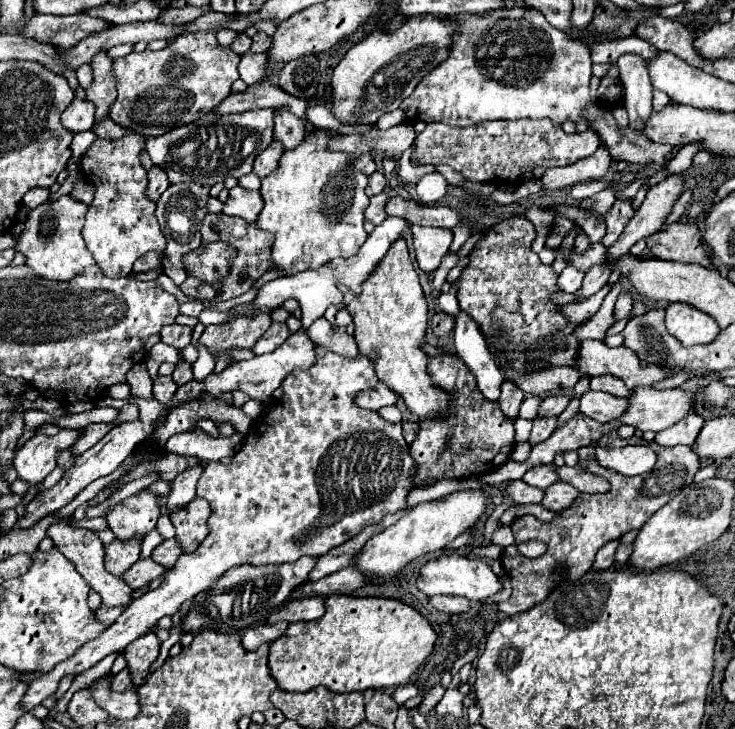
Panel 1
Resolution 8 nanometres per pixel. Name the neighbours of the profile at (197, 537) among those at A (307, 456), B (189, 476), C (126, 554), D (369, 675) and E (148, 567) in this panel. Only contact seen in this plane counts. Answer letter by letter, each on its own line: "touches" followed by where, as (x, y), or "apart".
A: touches (206, 523)
B: touches (183, 505)
C: apart
D: apart
E: apart

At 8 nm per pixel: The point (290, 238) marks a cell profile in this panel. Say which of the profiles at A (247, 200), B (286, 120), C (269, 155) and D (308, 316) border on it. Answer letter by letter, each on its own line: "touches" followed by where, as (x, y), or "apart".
A: touches (262, 206)
B: touches (297, 145)
C: touches (276, 166)
D: touches (305, 269)

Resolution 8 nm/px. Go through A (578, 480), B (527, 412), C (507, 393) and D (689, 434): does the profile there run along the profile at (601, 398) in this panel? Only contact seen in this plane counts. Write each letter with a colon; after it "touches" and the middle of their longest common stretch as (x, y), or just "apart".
A: apart
B: apart
C: apart
D: apart

